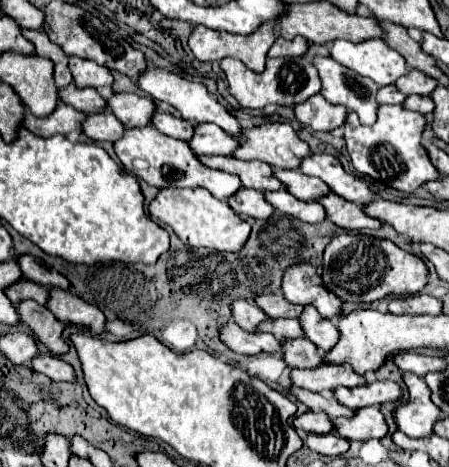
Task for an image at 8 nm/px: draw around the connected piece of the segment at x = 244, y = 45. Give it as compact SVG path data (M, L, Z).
M274 21L264 23L256 33L250 33L250 35L232 35L232 33L226 33L226 31L214 31L214 29L198 25L190 35L190 49L194 51L198 61L220 61L224 57L236 57L248 69L254 69L256 73L262 73L264 67L266 67L268 49L278 39L278 35L280 35L280 27L276 27Z

